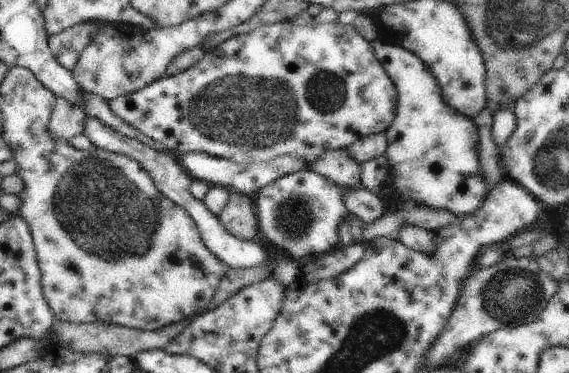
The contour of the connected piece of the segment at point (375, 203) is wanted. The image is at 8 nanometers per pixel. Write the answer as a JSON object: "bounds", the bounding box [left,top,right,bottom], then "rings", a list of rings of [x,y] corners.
{"bounds":[345,187,384,224],"rings":[[[364,187],[345,191],[345,204],[350,216],[355,216],[362,224],[374,223],[384,214],[383,200],[376,191],[369,191]]]}

